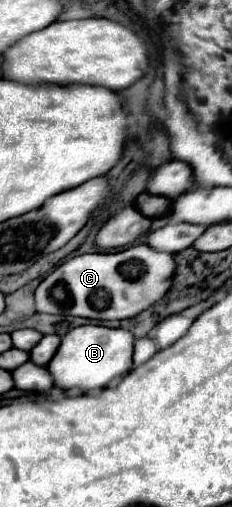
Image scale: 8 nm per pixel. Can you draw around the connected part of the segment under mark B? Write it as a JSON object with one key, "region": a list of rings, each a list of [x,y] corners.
{"region":[[[79,326],[69,330],[53,360],[47,364],[53,382],[61,390],[79,388],[83,392],[105,388],[111,380],[127,374],[133,364],[133,334],[123,328],[105,328],[105,326]]]}

